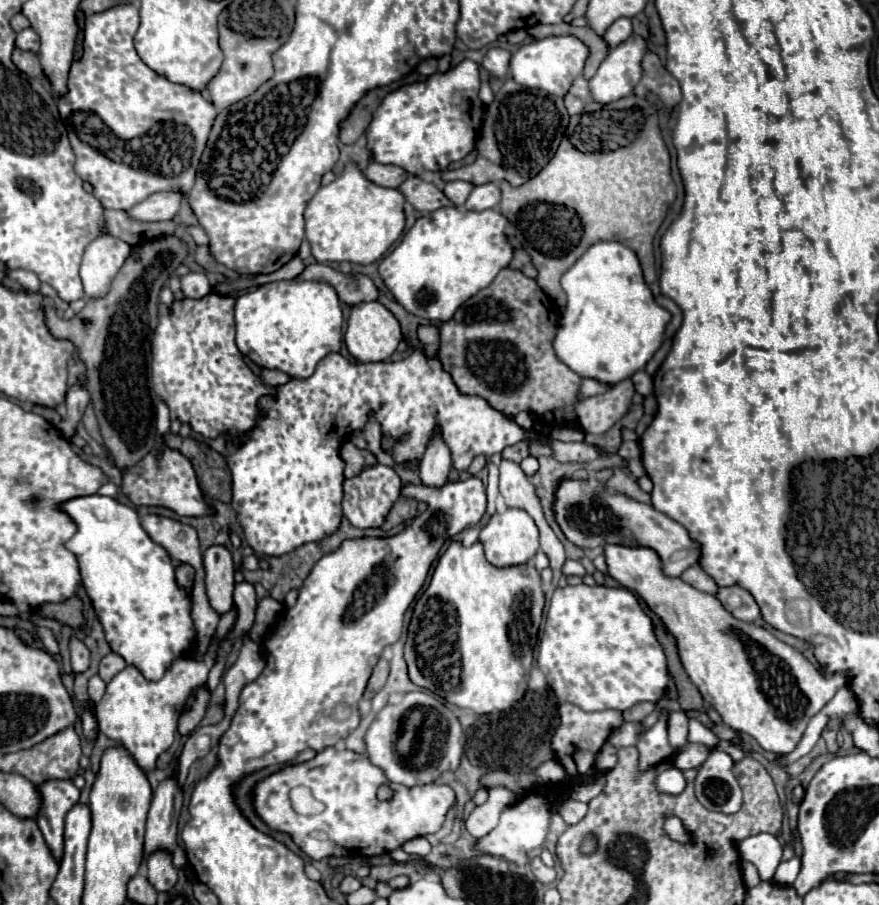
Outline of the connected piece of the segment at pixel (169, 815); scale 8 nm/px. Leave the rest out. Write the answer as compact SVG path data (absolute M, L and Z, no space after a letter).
M172 778L160 782L148 812L144 860L154 852L164 850L172 856L172 864L176 868L182 868L186 864L186 852L182 846L178 846L176 830L180 808L182 808L182 790L176 786L176 782Z

